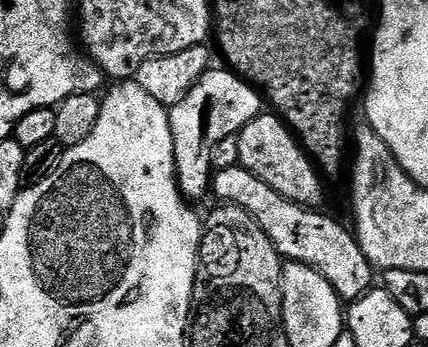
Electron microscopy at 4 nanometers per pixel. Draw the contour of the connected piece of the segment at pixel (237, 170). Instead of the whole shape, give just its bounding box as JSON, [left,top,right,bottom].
[211,164,375,304]

